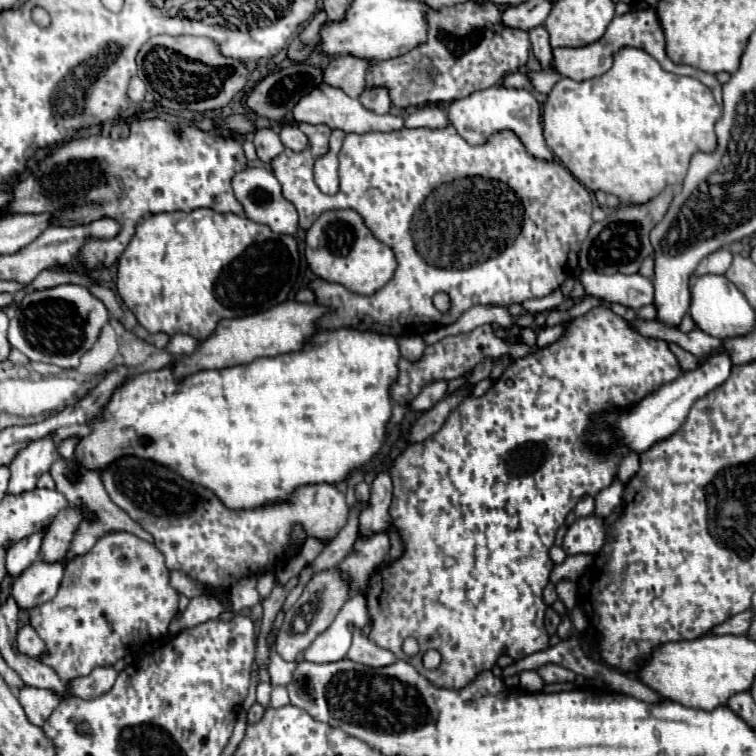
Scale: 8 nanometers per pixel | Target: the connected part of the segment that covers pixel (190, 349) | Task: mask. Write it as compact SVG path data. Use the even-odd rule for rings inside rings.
M175 334L167 346L169 352L177 354L177 356L183 356L183 354L193 354L199 346L199 340L195 340L193 336L189 334Z

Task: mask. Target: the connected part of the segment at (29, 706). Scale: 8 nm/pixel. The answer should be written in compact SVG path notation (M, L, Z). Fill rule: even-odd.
M25 686L19 692L19 704L23 706L29 722L35 726L41 726L47 720L47 716L51 716L51 712L59 706L59 702L61 702L61 696L57 696L51 690Z

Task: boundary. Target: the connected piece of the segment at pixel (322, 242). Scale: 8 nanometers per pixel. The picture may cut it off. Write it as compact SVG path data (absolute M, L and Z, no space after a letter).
M355 210L323 212L307 230L305 258L319 278L341 284L359 294L371 294L379 290L393 278L397 270L397 258L393 250L373 236L365 220Z

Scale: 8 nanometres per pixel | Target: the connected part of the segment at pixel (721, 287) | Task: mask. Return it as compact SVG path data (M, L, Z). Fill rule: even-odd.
M703 274L691 288L691 318L705 334L725 340L749 332L755 324L755 310L749 306L747 298L737 290L737 286L725 276Z

